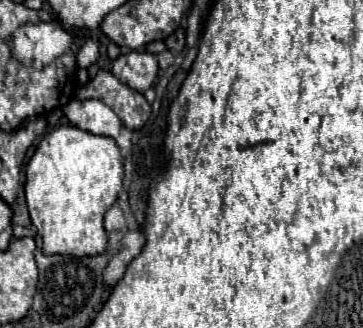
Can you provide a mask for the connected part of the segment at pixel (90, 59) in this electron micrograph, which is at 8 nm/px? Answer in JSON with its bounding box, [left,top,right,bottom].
[76,39,99,68]

